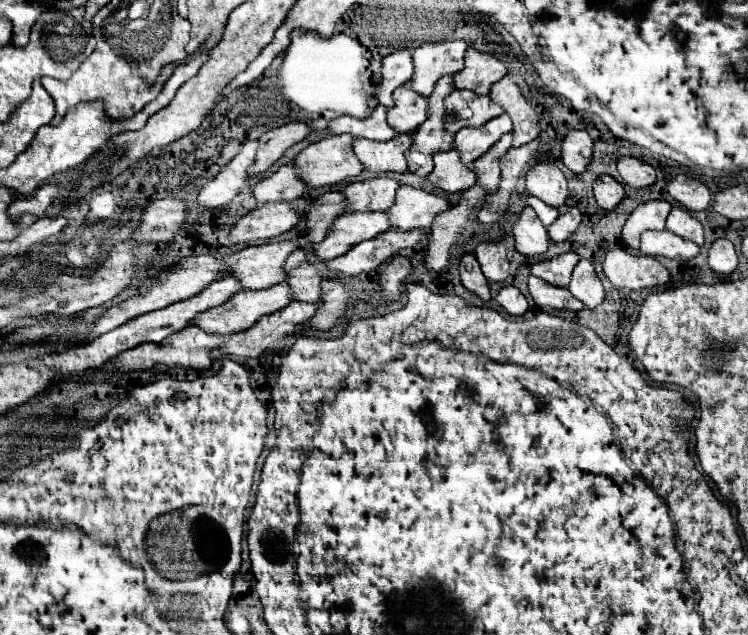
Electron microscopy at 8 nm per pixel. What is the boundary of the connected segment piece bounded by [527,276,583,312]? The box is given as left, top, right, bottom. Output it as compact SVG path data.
M529 276L529 292L531 292L531 298L533 302L543 308L543 306L549 306L549 308L557 308L557 310L571 310L571 312L579 312L583 308L583 304L573 298L573 294L569 294L567 288L557 288L557 286L545 286L545 282L541 282L539 278L535 276Z

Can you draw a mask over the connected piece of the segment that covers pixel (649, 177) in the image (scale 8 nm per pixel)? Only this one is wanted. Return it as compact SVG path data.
M631 156L619 158L617 170L619 170L623 182L629 184L631 188L645 188L655 182L655 170L649 164L641 162L637 158L631 158Z

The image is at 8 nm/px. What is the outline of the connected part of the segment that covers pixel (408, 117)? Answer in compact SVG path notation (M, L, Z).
M409 84L399 86L393 94L395 106L389 108L389 126L397 132L415 132L427 118L429 100L417 94Z

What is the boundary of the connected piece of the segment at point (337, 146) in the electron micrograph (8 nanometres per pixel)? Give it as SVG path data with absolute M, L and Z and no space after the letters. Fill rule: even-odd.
M337 134L301 150L295 158L301 180L317 188L359 176L363 172L363 164L353 152L353 140L353 134Z

